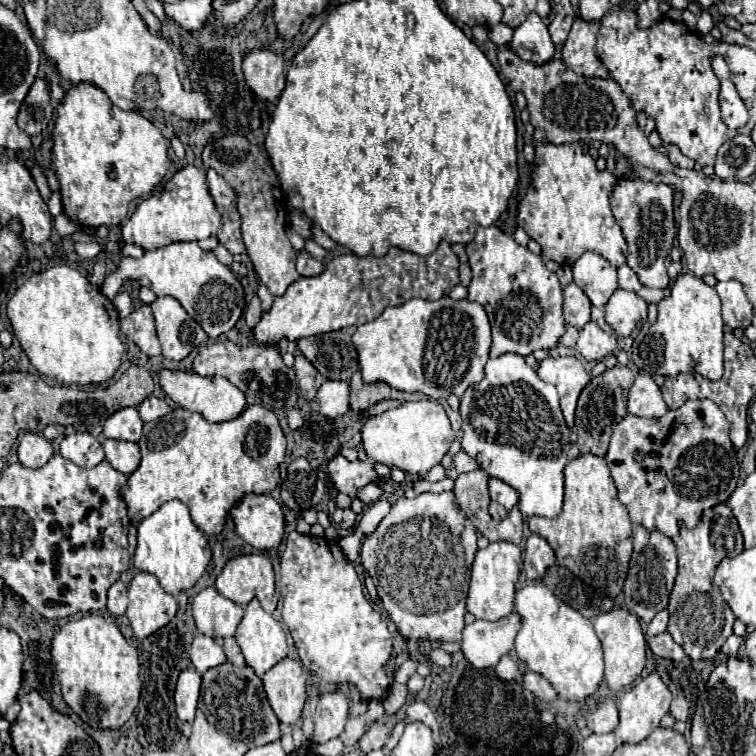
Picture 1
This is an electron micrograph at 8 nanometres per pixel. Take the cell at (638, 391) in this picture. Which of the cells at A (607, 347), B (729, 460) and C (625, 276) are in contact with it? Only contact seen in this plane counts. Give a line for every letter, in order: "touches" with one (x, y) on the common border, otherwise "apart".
A: apart
B: touches (649, 417)
C: apart

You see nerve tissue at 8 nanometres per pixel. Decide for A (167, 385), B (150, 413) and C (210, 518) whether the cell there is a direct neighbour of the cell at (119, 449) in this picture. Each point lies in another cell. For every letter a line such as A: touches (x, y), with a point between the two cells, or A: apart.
A: apart
B: apart
C: touches (140, 459)

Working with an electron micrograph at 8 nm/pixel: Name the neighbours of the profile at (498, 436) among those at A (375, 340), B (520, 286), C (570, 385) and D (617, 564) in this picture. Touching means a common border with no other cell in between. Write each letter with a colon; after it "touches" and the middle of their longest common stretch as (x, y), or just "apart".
A: touches (479, 380)
B: touches (508, 352)
C: touches (549, 383)
D: touches (562, 501)

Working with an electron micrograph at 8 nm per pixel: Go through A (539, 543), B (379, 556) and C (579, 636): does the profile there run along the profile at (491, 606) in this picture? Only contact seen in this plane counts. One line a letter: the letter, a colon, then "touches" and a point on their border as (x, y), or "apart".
A: touches (521, 563)
B: touches (469, 581)
C: touches (513, 598)

